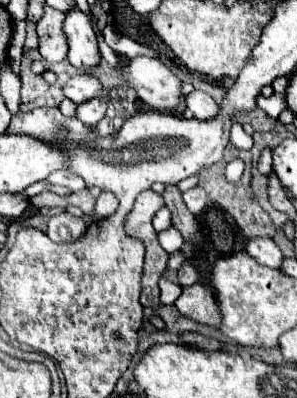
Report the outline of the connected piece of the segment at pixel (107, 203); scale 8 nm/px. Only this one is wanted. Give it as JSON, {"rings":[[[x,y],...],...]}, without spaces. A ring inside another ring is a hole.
{"rings":[[[101,193],[101,195],[97,197],[97,203],[95,203],[95,209],[93,209],[91,219],[97,221],[99,217],[111,215],[115,209],[117,209],[117,199],[115,199],[111,193]]]}

